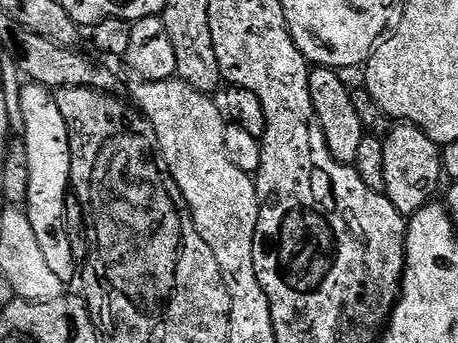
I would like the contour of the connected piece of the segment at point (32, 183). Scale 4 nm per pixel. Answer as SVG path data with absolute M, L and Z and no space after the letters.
M26 83L22 85L22 94L20 95L20 122L22 122L21 136L26 143L28 151L28 195L26 196L26 204L24 206L28 219L32 223L32 232L36 234L36 240L40 243L40 252L44 254L44 260L48 263L48 268L52 271L52 275L60 275L60 279L64 282L73 282L76 266L72 259L72 243L68 243L68 227L66 226L66 199L71 196L70 188L70 140L68 139L68 123L64 123L64 115L60 115L60 107L58 106L57 96L51 90L45 89L43 85Z

